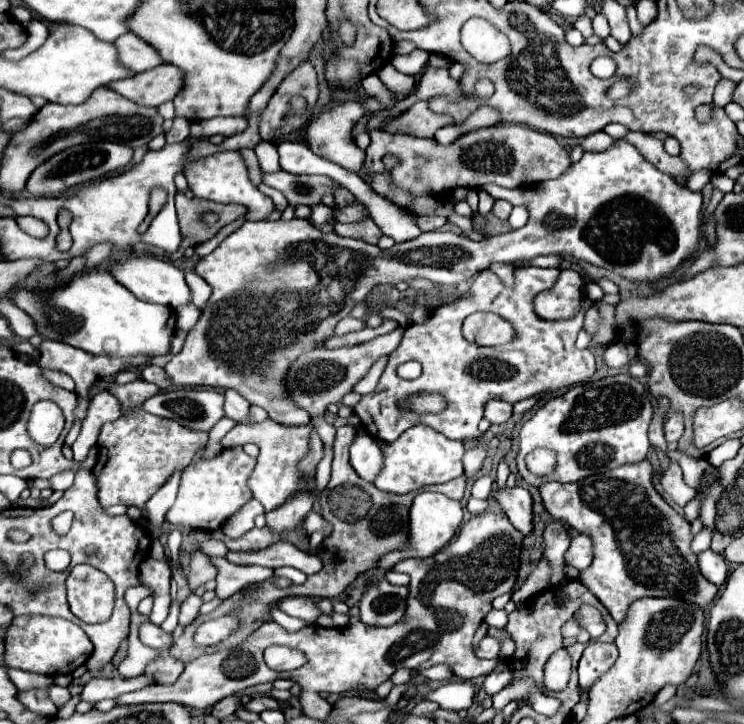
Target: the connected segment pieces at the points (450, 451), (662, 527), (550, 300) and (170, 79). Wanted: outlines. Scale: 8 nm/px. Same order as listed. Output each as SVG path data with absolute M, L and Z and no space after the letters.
M412 426L406 430L396 442L388 444L384 450L384 468L376 478L376 486L384 492L406 494L412 490L420 490L430 484L444 484L464 474L462 456L464 444L460 440L450 440L444 434L428 428L428 426Z
M644 460L628 466L618 466L598 476L588 476L576 484L548 482L540 488L544 506L554 518L564 520L578 534L586 534L592 538L594 562L588 570L580 572L580 582L608 608L616 622L622 622L628 606L644 596L674 596L704 608L714 600L718 592L718 586L708 582L700 574L696 554L690 552L690 524L656 492L652 476L654 468L648 460Z
M562 270L554 288L534 298L534 310L544 320L564 320L578 312L584 296L584 280L576 270Z
M164 64L136 74L134 78L112 82L108 88L142 106L160 106L174 100L174 96L184 88L184 72L178 66Z

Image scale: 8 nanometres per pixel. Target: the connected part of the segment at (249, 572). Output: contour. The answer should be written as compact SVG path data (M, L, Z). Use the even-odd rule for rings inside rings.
M210 557L211 562L218 568L216 576L216 598L226 600L244 586L252 582L264 582L274 576L274 570L270 568L260 568L260 566L234 566L226 558Z

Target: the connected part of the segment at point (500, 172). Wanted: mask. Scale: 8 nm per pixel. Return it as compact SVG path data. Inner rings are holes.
M490 126L468 132L456 142L442 146L430 138L416 138L404 134L388 134L372 130L372 144L366 148L366 170L384 172L382 158L392 154L398 158L398 166L392 168L392 178L398 186L406 188L414 196L438 196L456 188L476 188L484 184L498 184L504 188L520 188L524 180L544 182L558 178L572 166L570 152L552 136L536 132L528 126Z

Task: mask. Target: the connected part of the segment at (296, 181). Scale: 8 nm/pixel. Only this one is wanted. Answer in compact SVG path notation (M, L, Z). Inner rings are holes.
M278 170L274 174L264 174L264 184L280 190L290 206L320 204L324 194L328 192L334 194L340 188L340 184L328 176L296 176L284 170Z

